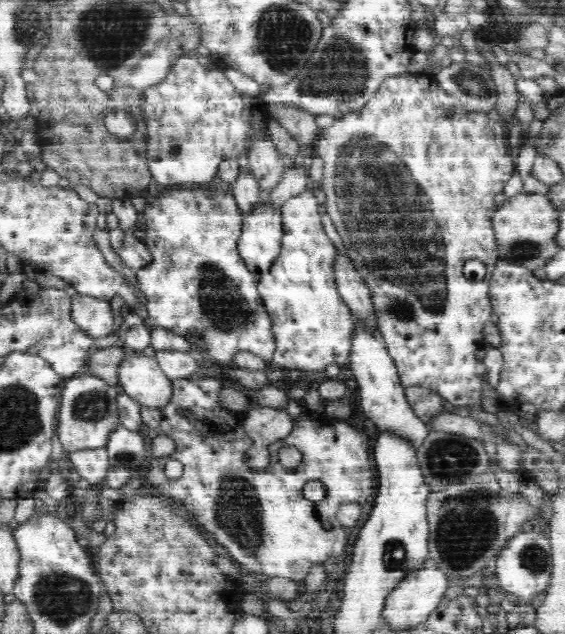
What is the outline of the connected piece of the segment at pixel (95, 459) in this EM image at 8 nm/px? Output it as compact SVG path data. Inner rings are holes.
M105 448L86 449L66 455L71 463L71 474L84 478L93 487L99 487L109 470L109 457Z

